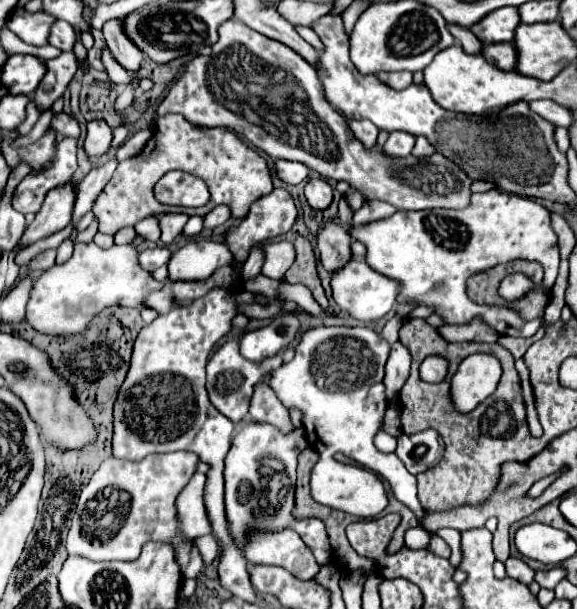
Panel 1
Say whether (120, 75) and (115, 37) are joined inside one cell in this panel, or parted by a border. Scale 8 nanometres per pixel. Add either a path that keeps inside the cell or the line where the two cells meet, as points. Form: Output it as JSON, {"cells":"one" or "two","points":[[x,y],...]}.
{"cells":"two","points":[[105,46],[107,46],[107,48],[112,52],[115,62],[117,62],[117,64],[122,65],[124,69],[127,69],[134,76]]}

